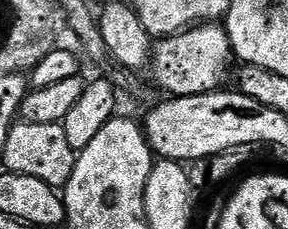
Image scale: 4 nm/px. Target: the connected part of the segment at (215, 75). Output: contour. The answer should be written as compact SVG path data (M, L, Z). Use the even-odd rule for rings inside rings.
M199 23L155 41L150 57L150 73L156 79L155 87L168 92L169 97L197 96L223 89L233 75L234 53L223 23Z

